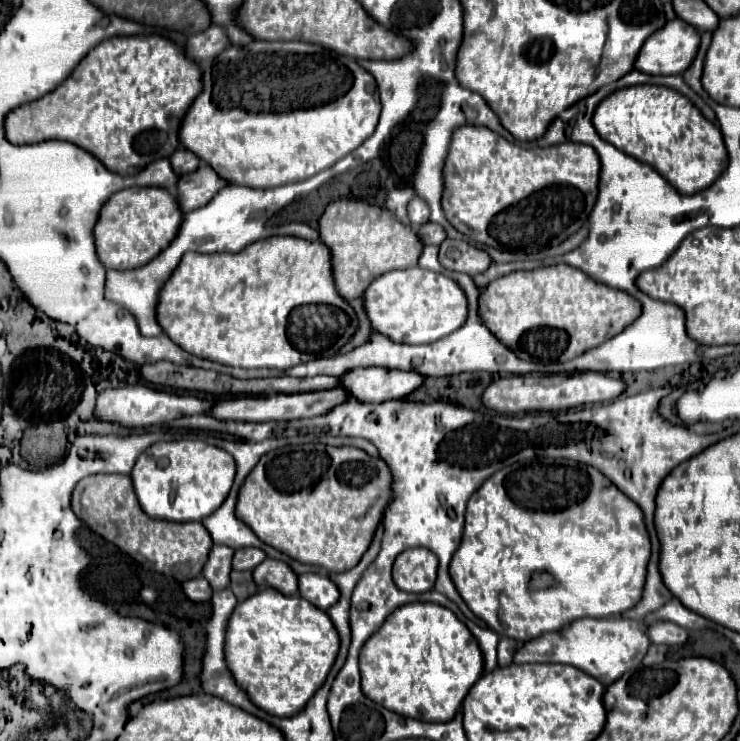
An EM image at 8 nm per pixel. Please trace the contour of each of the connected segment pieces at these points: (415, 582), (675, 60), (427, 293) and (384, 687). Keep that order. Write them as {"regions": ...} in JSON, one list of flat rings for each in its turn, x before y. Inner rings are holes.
{"regions":[[[424,547,402,551,392,569,392,579,398,589,408,593,424,593,434,587,438,559]],[[682,19,666,21,658,33,646,39,638,51,634,69,648,75,678,75,684,73,696,57,700,37,692,25]],[[410,267,404,271,390,271,390,273,376,277,364,293,364,311,366,311,374,331,386,335,394,343,420,345,420,343,434,343,434,341,450,335,454,329,460,329,466,321,468,305,466,305,464,291,446,275,426,271,420,267]],[[438,603,400,605,360,649,364,695,398,715,430,723,450,721,482,671,478,641,450,609]]]}

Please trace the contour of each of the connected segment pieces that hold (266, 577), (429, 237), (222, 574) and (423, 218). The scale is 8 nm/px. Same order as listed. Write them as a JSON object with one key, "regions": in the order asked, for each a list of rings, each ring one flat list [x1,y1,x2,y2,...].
{"regions":[[[264,559,256,569,254,569,254,583,260,587,272,587,278,589,280,593,294,595,298,591,298,577,294,571,284,563,276,559]],[[426,223,418,229,418,237,424,245,440,245,446,239,446,233,436,223]],[[214,545,210,549,208,561,202,569,202,577,210,583,214,591,226,589,230,583,230,571,232,571,232,549,226,545]],[[414,197,414,199,408,203,408,217,410,217,410,221,412,221,414,227,420,227,422,223,428,221,430,209,428,209,428,205,426,205,420,197]]]}

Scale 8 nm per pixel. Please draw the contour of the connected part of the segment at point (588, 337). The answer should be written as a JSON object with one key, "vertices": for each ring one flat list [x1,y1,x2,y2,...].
{"vertices":[[570,265,514,271,494,279,478,297,478,313,502,345,532,363,566,363,618,335,640,315,640,303,618,289,596,283]]}

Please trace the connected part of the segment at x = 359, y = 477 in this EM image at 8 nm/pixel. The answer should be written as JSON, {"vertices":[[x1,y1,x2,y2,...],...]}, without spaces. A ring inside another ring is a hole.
{"vertices":[[322,443,288,445,266,453,248,473,238,491,236,517,244,521,264,543,286,553,288,557,342,573,352,569,368,549,374,529,378,527,390,499,392,475,382,459,374,459,356,447,328,447]]}

